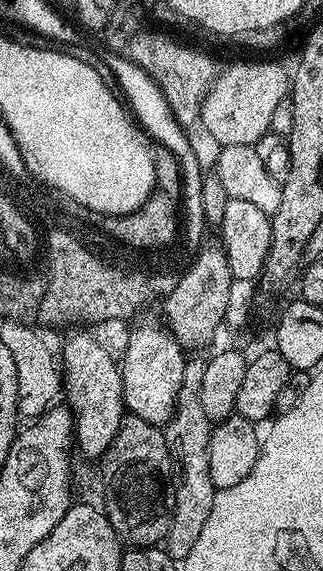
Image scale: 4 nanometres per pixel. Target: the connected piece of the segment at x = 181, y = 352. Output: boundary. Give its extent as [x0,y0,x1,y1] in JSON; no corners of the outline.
[120,323,186,428]

